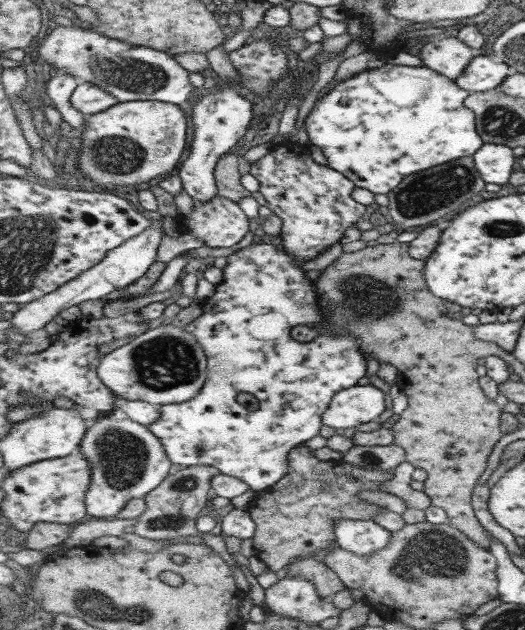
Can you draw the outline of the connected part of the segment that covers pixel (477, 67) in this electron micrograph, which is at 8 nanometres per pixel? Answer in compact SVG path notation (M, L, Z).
M477 56L471 60L463 75L455 81L460 87L471 93L486 92L488 89L498 89L508 78L509 63L494 56Z

